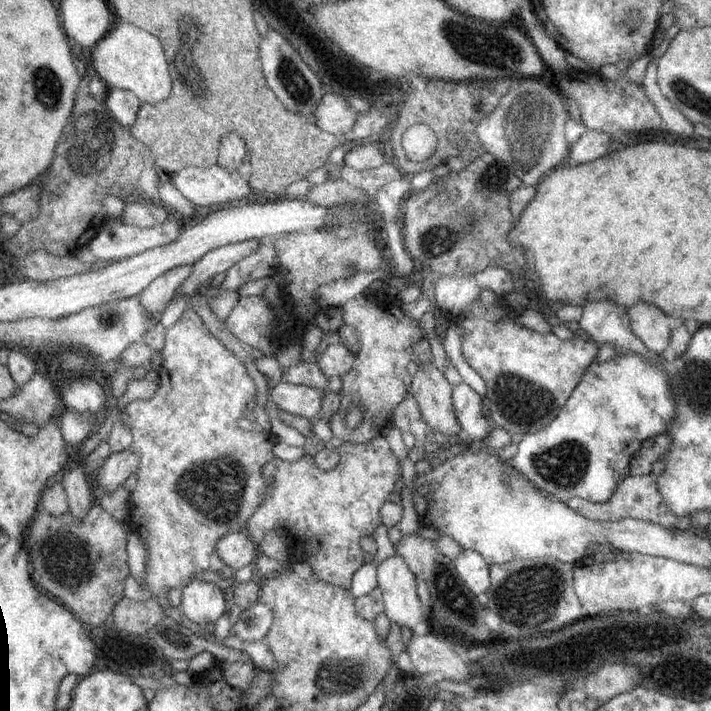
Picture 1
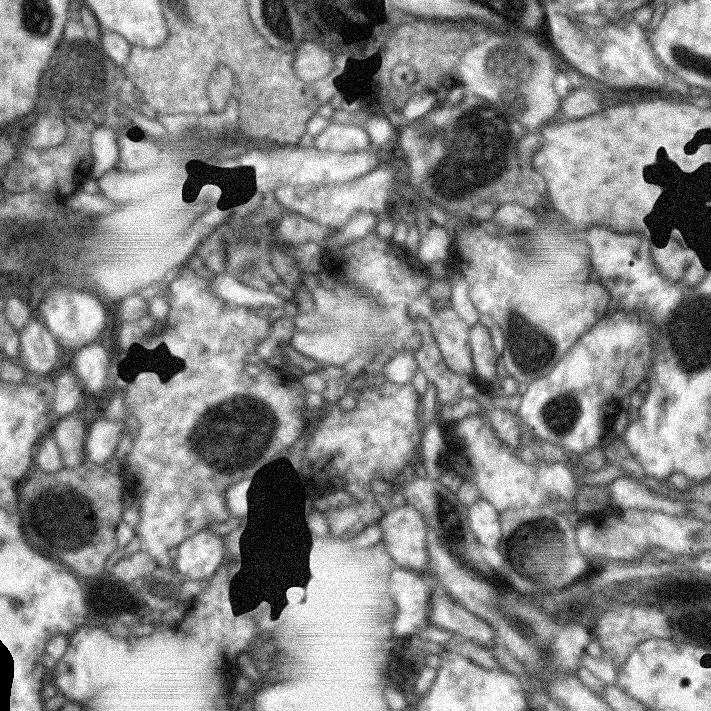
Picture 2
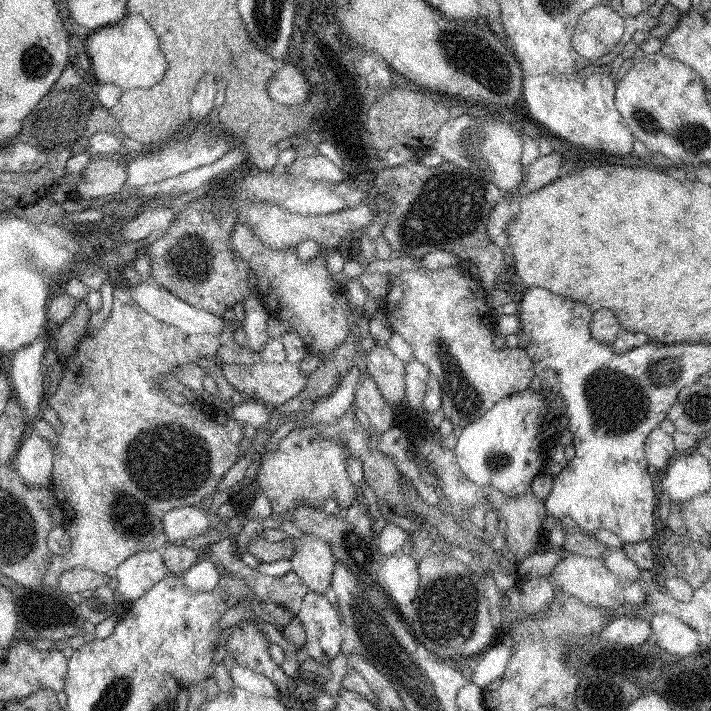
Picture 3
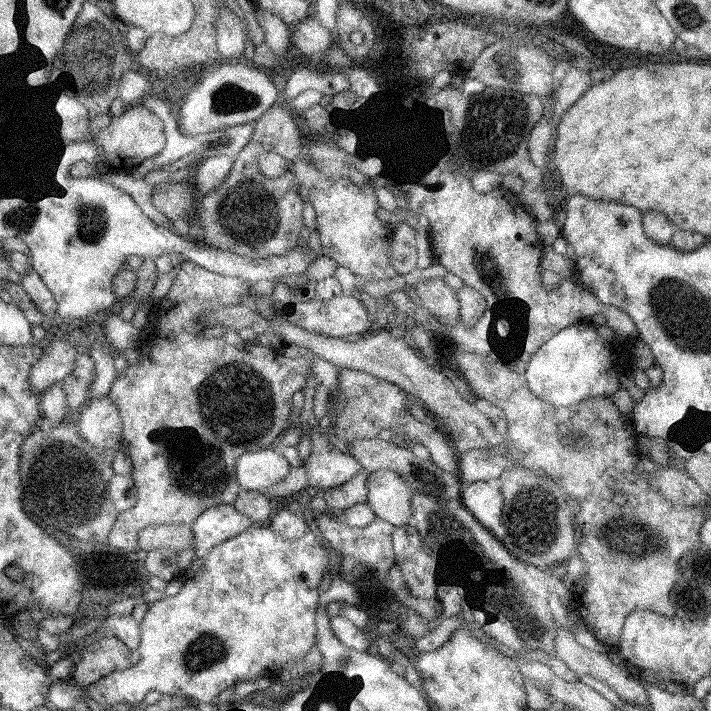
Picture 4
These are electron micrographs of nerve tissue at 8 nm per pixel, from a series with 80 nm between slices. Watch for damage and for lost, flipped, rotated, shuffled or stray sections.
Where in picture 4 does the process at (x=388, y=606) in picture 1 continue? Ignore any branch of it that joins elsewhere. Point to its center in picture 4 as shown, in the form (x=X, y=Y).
(x=389, y=498)

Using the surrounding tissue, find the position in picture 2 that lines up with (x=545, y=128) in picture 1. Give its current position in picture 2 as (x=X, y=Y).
(x=541, y=76)

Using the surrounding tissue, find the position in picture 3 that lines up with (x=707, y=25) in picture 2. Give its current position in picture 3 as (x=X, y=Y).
(x=670, y=90)

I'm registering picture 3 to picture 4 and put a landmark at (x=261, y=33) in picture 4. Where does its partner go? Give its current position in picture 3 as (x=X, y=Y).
(x=229, y=81)

